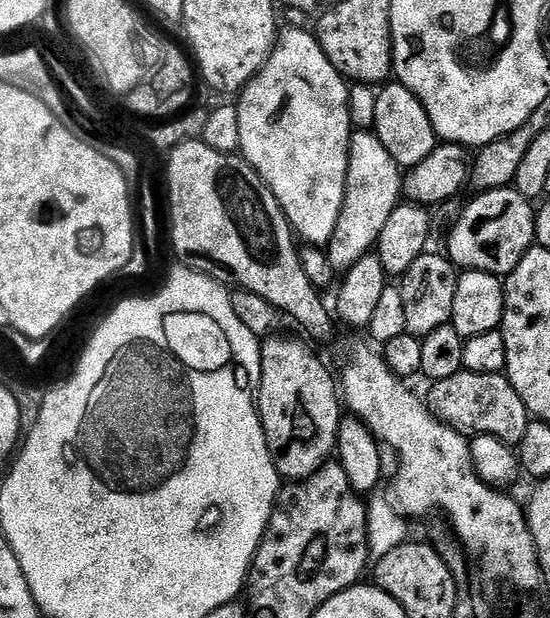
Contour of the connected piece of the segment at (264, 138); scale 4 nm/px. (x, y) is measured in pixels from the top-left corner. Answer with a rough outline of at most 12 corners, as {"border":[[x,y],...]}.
{"border":[[282,29],[240,91],[239,153],[302,243],[347,188],[349,90]]}

